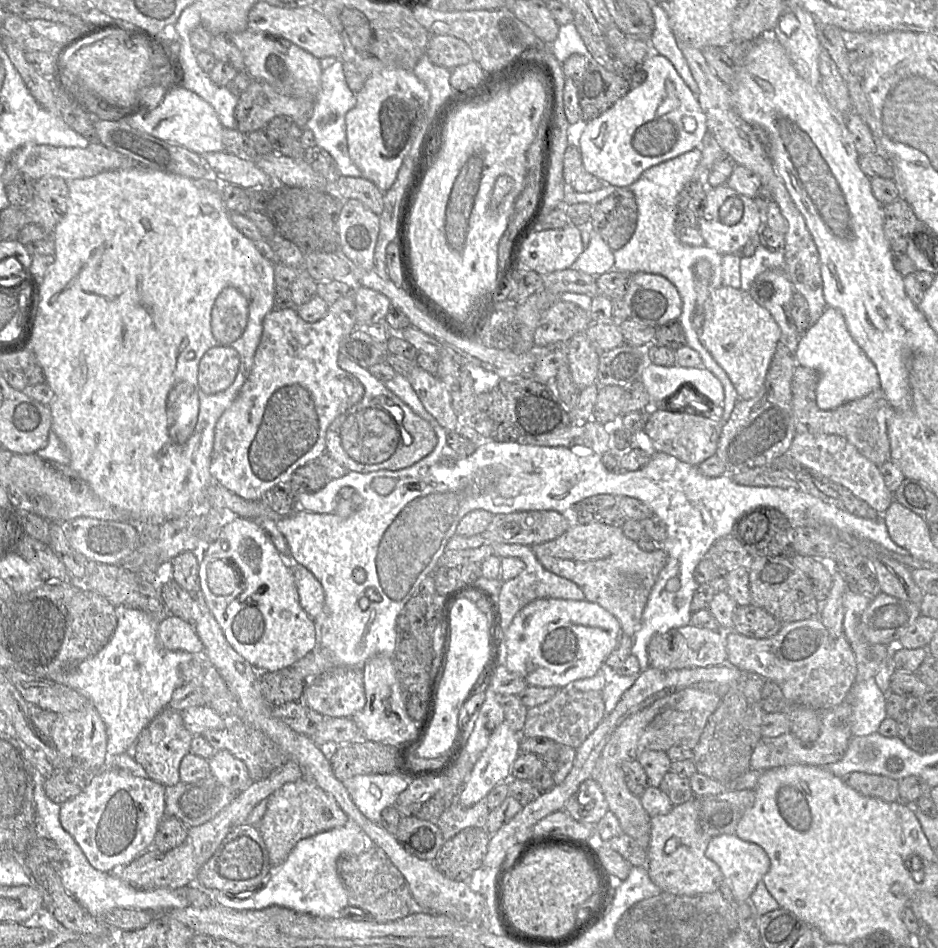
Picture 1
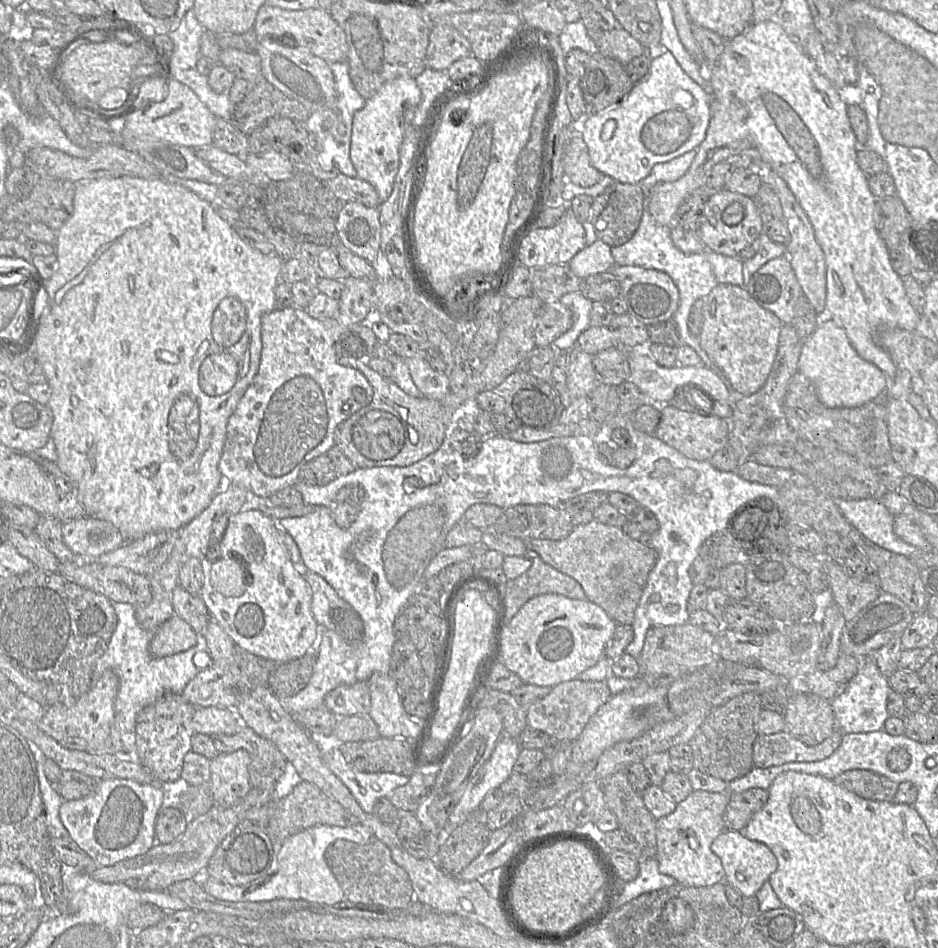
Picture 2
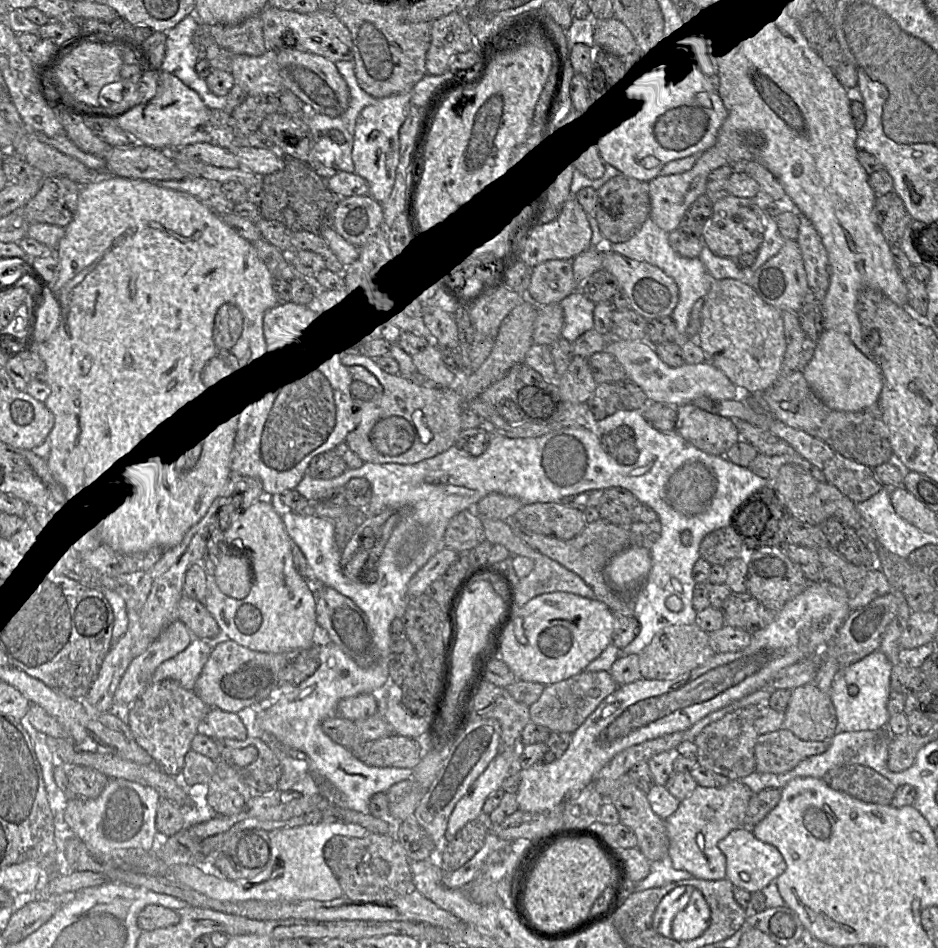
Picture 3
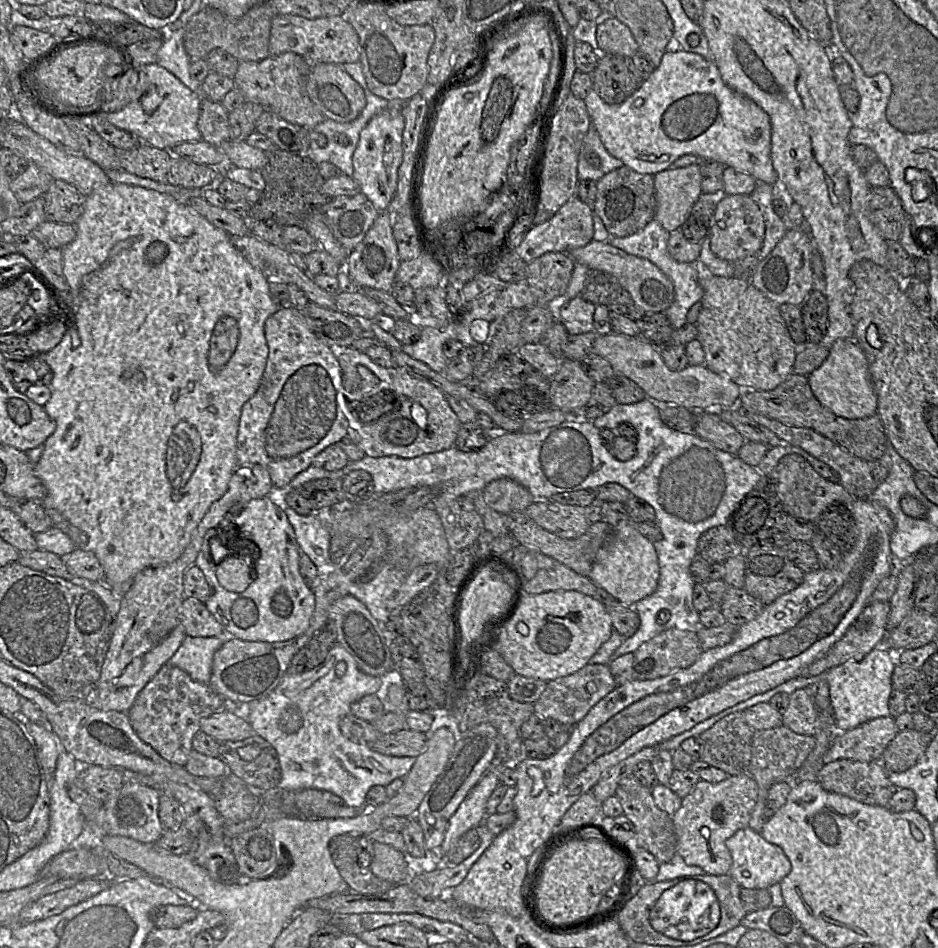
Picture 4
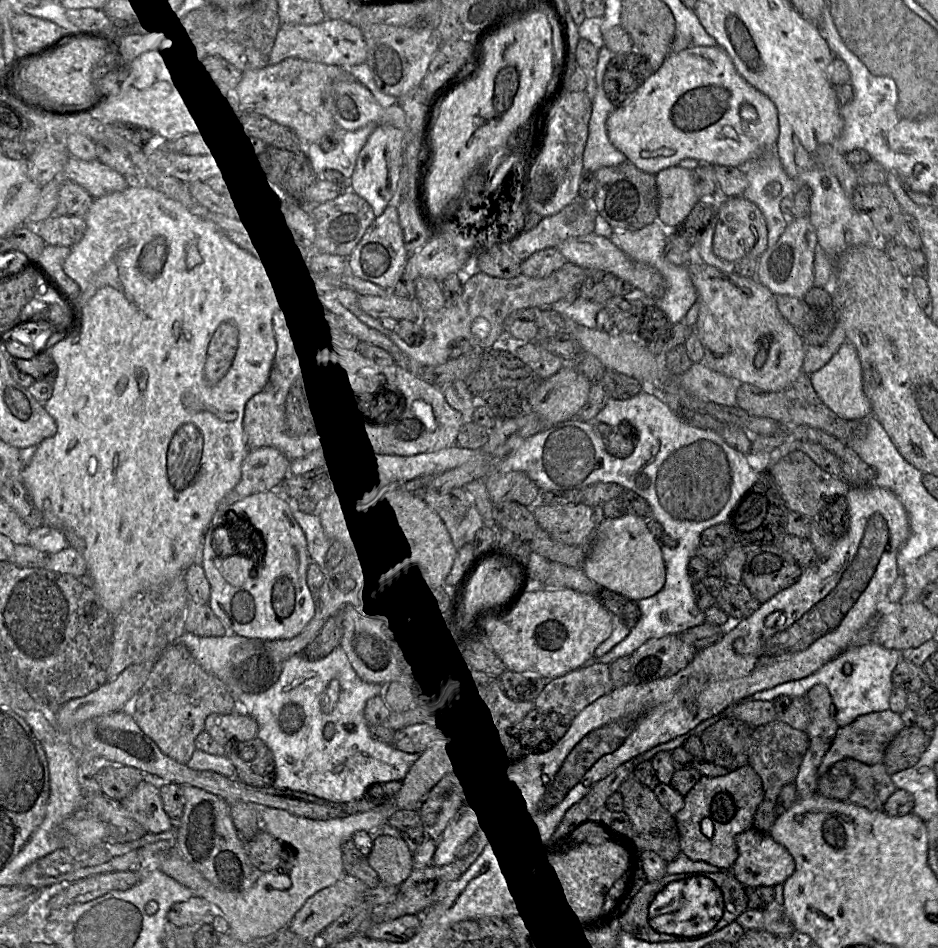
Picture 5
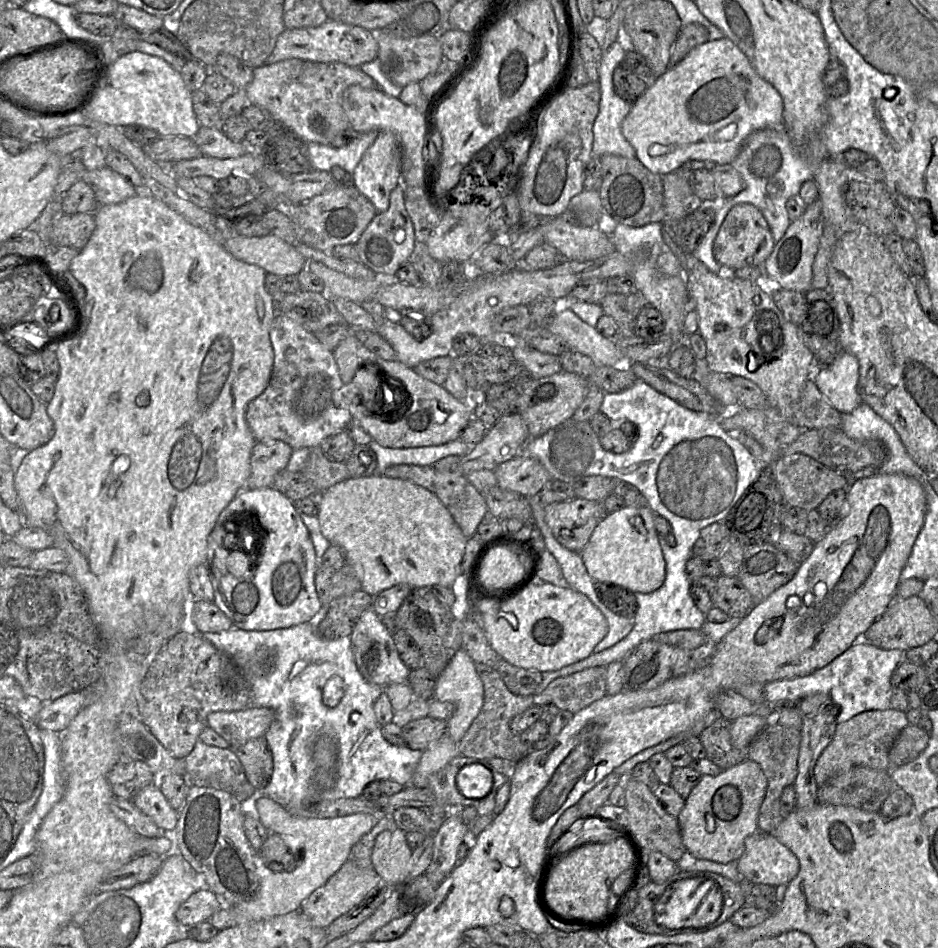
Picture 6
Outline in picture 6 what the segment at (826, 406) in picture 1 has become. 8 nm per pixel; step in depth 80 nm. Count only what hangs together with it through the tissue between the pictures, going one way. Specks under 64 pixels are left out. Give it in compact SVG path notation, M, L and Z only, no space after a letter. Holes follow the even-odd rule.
M849 352L840 353L830 365L820 367L814 372L812 379L840 413L852 412L862 403L857 392L859 363Z

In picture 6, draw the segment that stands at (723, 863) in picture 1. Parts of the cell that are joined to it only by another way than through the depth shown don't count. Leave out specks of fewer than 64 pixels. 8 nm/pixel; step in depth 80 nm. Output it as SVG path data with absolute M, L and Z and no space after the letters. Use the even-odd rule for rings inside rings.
M757 831L745 839L745 849L737 867L743 879L777 887L797 876L800 862L773 833Z

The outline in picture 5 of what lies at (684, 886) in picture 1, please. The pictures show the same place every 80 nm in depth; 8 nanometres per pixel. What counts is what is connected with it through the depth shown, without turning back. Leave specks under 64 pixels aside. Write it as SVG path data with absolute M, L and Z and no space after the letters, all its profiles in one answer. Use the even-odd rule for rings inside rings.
M746 765L724 776L702 776L684 797L683 808L674 816L680 849L693 861L703 861L720 868L732 869L738 858L735 837L753 828L754 815L764 797L761 777Z

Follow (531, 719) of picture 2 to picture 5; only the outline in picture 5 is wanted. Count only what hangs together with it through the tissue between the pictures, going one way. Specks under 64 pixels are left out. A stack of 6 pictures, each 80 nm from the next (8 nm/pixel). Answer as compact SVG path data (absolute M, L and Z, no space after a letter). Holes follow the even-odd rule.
M595 663L586 667L580 667L566 675L551 679L534 700L534 705L535 708L542 713L554 711L560 716L574 718L598 698L612 691L613 688L609 665Z

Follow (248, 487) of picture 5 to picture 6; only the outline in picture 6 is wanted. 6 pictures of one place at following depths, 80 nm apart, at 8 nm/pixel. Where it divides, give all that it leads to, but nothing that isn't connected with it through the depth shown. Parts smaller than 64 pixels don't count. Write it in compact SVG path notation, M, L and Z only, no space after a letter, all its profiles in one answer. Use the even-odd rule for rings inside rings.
M281 440L256 442L252 449L251 472L245 489L259 489L273 486L275 476L286 469L293 448Z

